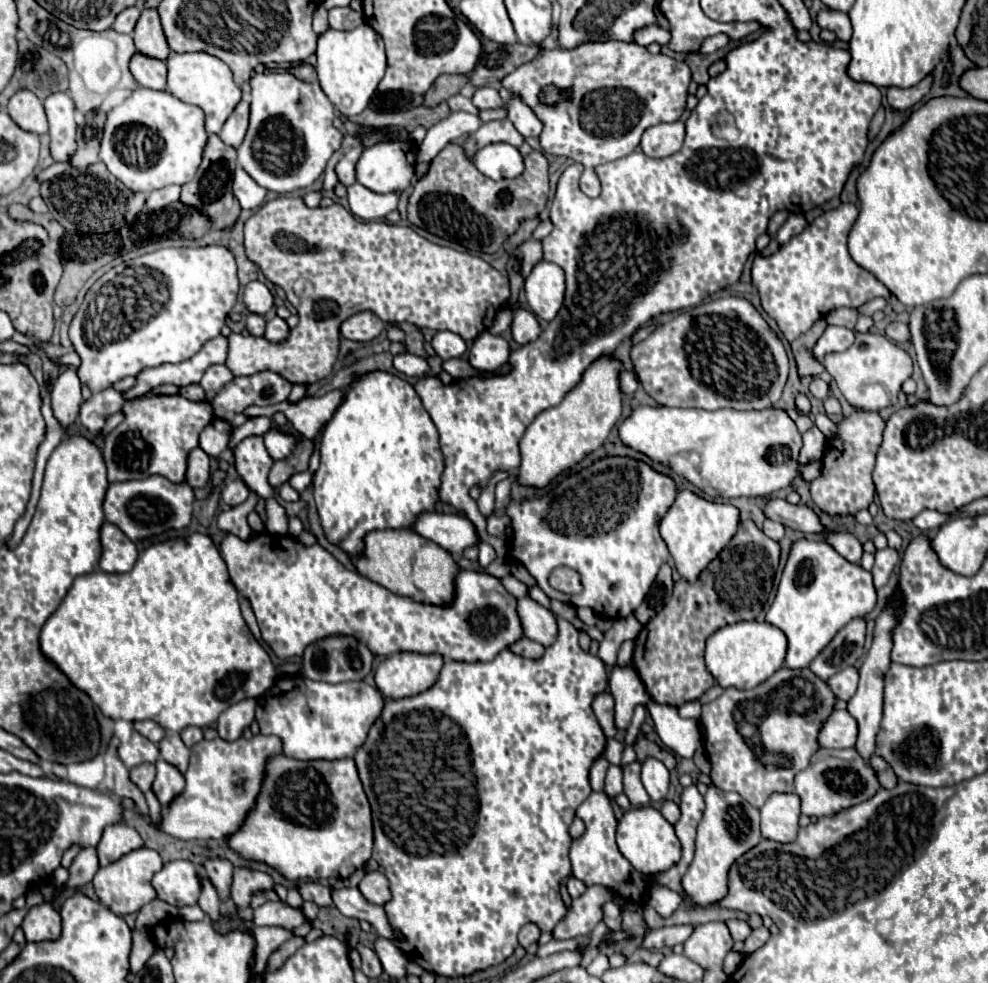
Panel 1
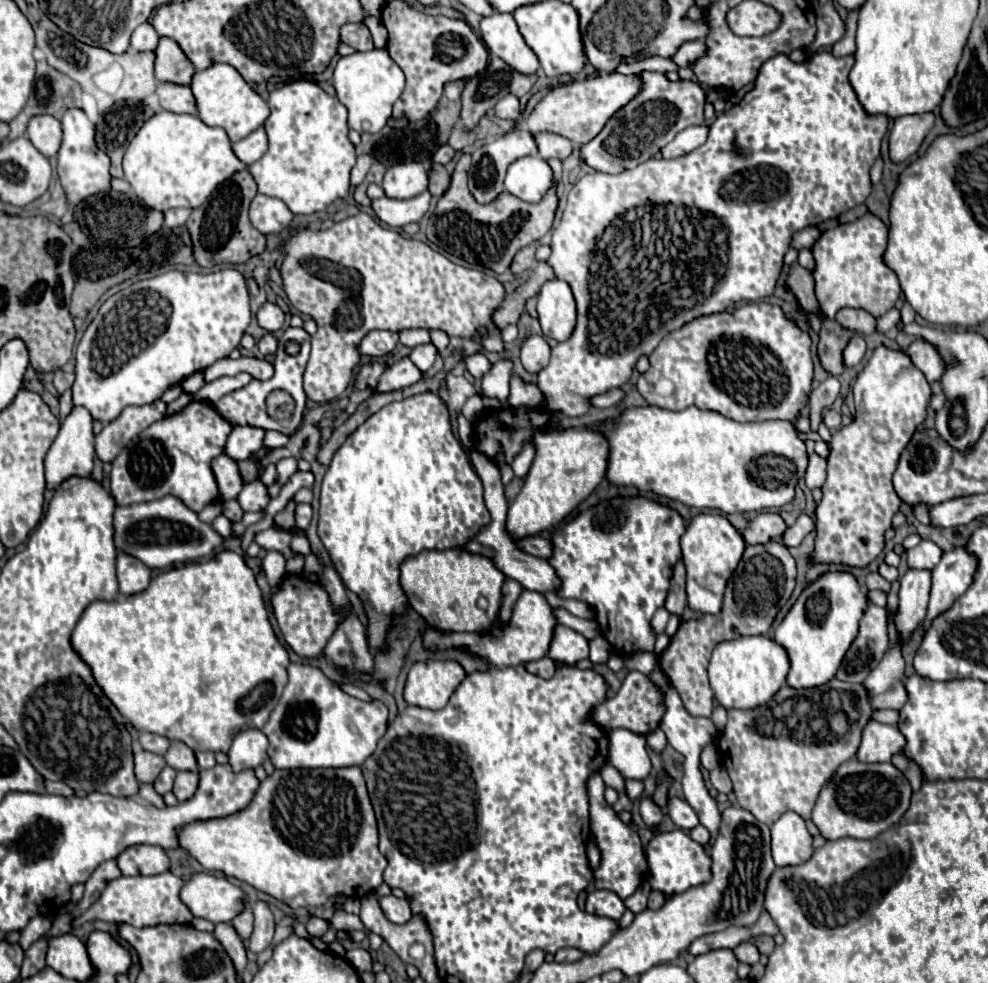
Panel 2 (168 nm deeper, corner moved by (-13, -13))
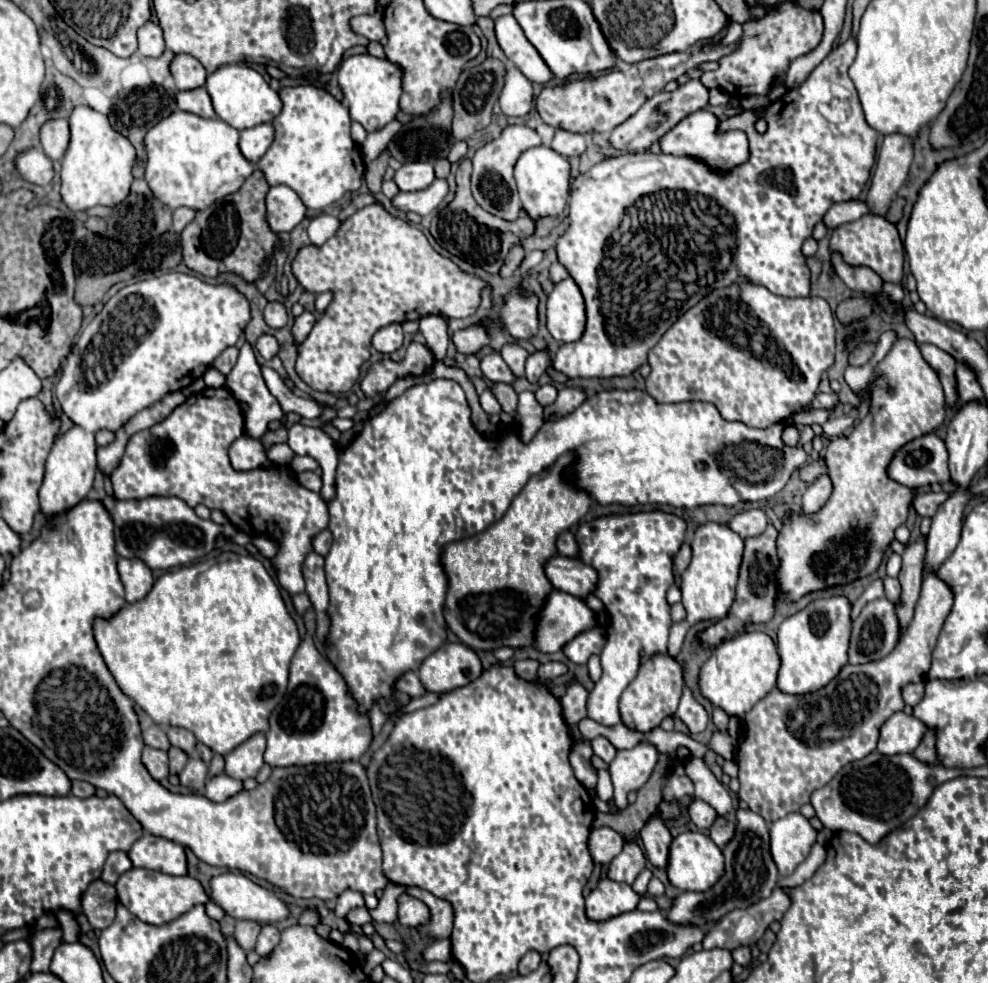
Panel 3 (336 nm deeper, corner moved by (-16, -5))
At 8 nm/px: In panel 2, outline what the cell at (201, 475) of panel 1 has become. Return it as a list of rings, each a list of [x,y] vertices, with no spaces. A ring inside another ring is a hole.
[[[221,454],[211,462],[211,470],[213,470],[213,476],[219,486],[219,502],[235,500],[239,490],[243,488],[243,480],[239,476],[237,462],[231,460],[229,456]]]

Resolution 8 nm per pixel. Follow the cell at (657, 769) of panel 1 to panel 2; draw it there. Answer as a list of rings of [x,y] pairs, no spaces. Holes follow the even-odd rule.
[[[669,798],[667,810],[669,810],[671,820],[673,820],[679,828],[683,828],[683,830],[691,830],[693,826],[699,824],[697,814],[693,812],[693,808],[691,808],[685,800],[681,800],[681,798]]]

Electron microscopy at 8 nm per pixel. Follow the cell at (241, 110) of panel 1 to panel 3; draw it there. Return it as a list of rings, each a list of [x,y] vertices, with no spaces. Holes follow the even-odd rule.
[[[258,124],[254,128],[240,132],[240,152],[246,160],[258,162],[264,152],[270,148],[274,140],[274,126],[272,124]]]

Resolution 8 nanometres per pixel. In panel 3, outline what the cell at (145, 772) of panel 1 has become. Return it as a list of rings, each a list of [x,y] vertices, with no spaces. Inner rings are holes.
[[[170,748],[168,750],[168,758],[170,758],[170,772],[172,774],[180,774],[190,756],[184,750],[180,750],[180,748]]]

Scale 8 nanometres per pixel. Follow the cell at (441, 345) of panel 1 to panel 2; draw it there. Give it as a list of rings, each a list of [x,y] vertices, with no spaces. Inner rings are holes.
[[[481,352],[463,358],[463,362],[465,362],[465,368],[469,370],[469,374],[471,374],[473,378],[481,378],[481,376],[491,368],[491,362],[489,362]]]

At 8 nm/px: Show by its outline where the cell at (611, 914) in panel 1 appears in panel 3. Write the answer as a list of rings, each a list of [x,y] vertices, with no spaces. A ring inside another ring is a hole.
[[[602,878],[586,898],[586,916],[592,922],[604,922],[618,914],[636,910],[640,896],[628,886]]]

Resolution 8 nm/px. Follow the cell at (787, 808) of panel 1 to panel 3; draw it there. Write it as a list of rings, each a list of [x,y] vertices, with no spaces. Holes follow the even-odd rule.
[[[792,812],[772,822],[770,834],[770,854],[780,876],[790,876],[796,866],[806,860],[812,844],[816,842],[816,830],[800,812]]]

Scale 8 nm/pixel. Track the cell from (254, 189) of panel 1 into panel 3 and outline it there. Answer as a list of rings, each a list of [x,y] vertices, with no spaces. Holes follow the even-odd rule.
[[[274,186],[266,196],[268,224],[274,232],[290,232],[306,216],[300,196],[288,186]]]

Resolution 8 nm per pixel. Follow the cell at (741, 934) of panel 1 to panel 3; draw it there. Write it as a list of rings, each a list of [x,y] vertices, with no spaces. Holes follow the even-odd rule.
[[[740,946],[736,950],[732,950],[732,958],[736,964],[742,964],[742,966],[748,966],[750,960],[752,960],[752,954],[750,954],[750,948],[748,946]]]

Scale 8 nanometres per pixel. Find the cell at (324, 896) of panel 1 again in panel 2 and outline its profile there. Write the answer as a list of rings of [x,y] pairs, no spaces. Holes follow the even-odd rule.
[[[337,910],[333,916],[331,916],[331,926],[335,930],[363,930],[363,924],[359,920],[359,916],[355,914],[347,914],[343,910]]]

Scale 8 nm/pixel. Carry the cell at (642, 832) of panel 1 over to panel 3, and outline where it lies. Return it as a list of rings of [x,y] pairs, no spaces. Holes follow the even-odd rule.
[[[684,832],[674,838],[670,846],[670,862],[668,862],[668,878],[670,882],[680,890],[692,890],[692,892],[706,892],[720,880],[724,874],[724,854],[722,850],[712,842],[708,834],[702,832]]]

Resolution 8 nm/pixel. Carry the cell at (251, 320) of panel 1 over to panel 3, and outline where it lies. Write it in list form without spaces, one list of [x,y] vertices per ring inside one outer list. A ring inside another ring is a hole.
[[[268,334],[260,336],[258,342],[256,342],[256,350],[260,352],[260,356],[262,356],[264,360],[274,358],[274,356],[278,354],[278,348],[280,348],[280,346],[278,346],[276,338],[274,338],[274,336],[268,336]]]

